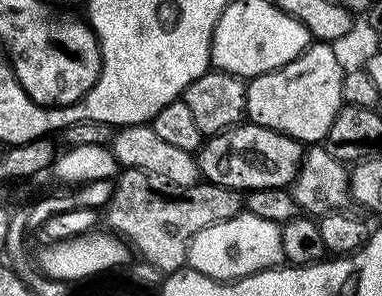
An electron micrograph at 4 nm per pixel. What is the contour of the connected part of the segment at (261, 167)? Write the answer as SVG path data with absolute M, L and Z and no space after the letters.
M246 120L209 135L203 141L201 150L197 151L196 161L205 181L229 190L249 192L260 188L289 187L302 167L303 153L303 143L295 138Z

